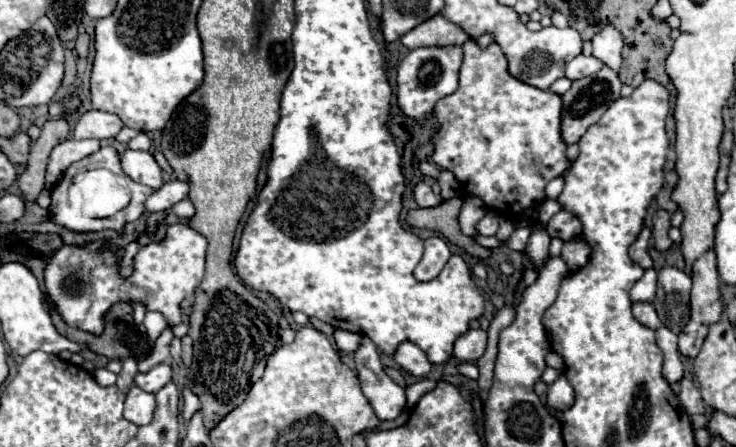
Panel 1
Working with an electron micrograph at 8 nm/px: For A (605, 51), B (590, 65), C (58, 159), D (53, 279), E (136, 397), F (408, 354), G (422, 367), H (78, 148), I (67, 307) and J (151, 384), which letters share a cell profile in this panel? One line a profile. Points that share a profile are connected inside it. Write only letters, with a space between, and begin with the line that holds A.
A
B
C H
D I
E
F G
J

